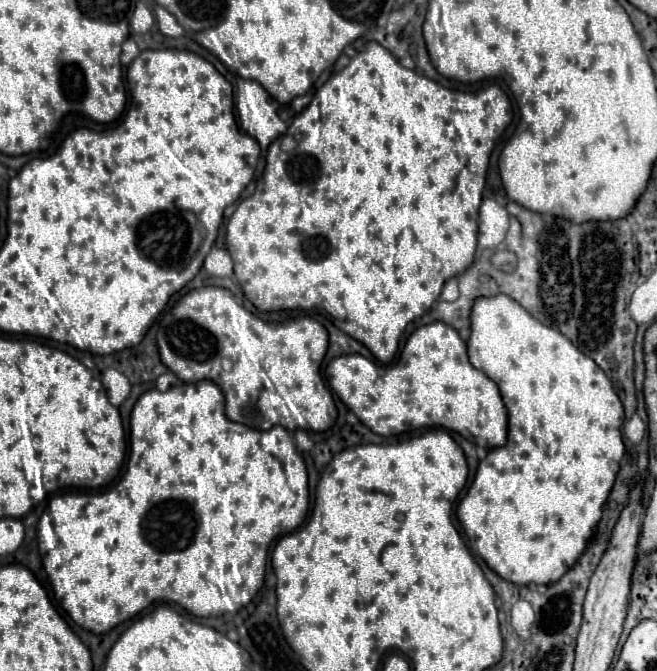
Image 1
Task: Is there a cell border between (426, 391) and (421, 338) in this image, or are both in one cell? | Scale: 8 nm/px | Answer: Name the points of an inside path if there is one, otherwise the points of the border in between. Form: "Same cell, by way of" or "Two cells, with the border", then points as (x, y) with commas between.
Same cell, by way of (421, 386)

